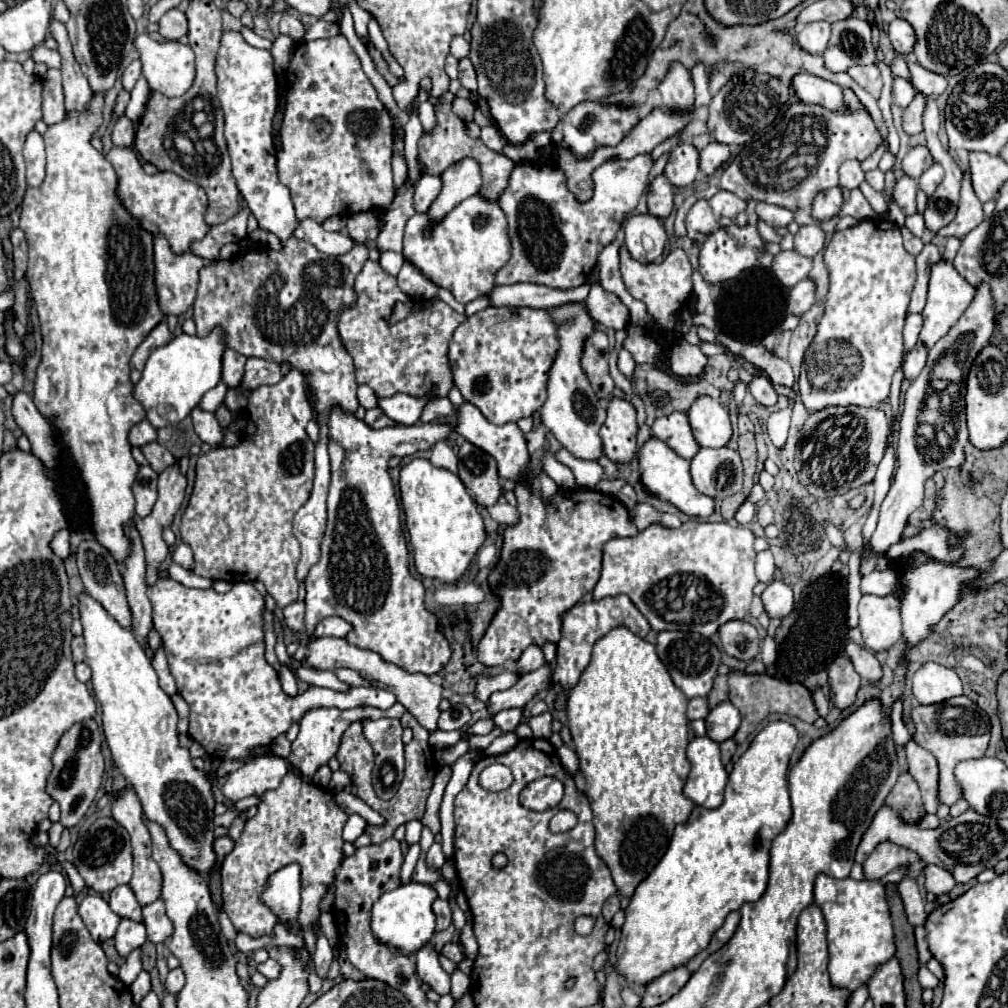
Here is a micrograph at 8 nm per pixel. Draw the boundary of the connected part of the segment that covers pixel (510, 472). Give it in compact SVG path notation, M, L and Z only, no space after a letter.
M463 403L457 407L457 415L455 415L455 423L453 423L453 429L463 435L469 443L473 443L475 447L483 449L485 453L493 455L495 461L497 461L497 467L499 467L499 475L505 477L505 479L517 479L521 471L529 469L529 451L527 451L527 441L525 441L525 435L521 433L521 429L511 423L511 425L495 425L491 421L485 419L485 415L471 403Z

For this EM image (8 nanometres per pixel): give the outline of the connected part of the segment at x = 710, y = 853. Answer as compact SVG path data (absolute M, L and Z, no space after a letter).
M785 721L769 723L733 765L729 783L725 787L723 805L715 811L695 807L687 825L675 827L669 849L655 869L639 883L631 903L624 910L625 923L621 927L615 971L629 983L645 987L663 973L687 965L691 957L709 945L713 933L723 925L731 911L737 911L739 905L757 901L763 895L763 889L767 887L767 853L771 849L771 841L791 819L791 801L785 775L795 743L797 731L793 725Z

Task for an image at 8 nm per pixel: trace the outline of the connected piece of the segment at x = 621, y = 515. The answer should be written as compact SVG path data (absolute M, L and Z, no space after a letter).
M517 485L515 495L521 519L517 525L507 527L501 559L489 575L489 585L499 595L501 609L477 649L485 667L499 667L505 659L519 659L531 643L557 643L565 611L589 593L599 579L603 545L609 539L639 533L625 505L597 491L581 493L581 499L577 491L569 495L557 493L547 507L529 485Z

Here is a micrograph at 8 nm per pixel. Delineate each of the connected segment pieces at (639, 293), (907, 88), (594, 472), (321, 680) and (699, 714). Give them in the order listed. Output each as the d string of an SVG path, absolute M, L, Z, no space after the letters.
M621 247L619 251L621 257L621 275L623 275L623 283L627 287L627 291L635 297L641 299L649 313L655 319L655 327L653 333L657 335L665 335L665 339L669 343L673 343L673 323L675 323L675 313L681 309L683 301L691 295L693 285L691 285L691 263L687 259L687 255L683 253L683 249L673 249L661 263L651 263L651 265L643 265L639 261L635 261L625 247Z
M901 77L893 79L893 103L897 107L903 107L905 109L913 101L915 93L917 91L913 89L913 85L907 79L901 79Z
M561 449L555 455L561 463L565 463L573 471L573 475L575 475L575 487L573 489L593 489L601 479L605 479L603 477L603 467L595 461L577 459L567 449Z
M297 667L291 671L297 679L309 683L311 687L329 687L335 691L347 691L349 689L349 685L339 681L333 671L317 671L317 669L309 669L309 667Z
M695 697L695 699L689 699L689 707L687 707L687 719L689 721L695 721L695 719L705 719L709 713L709 705L707 705L707 699L703 697Z

